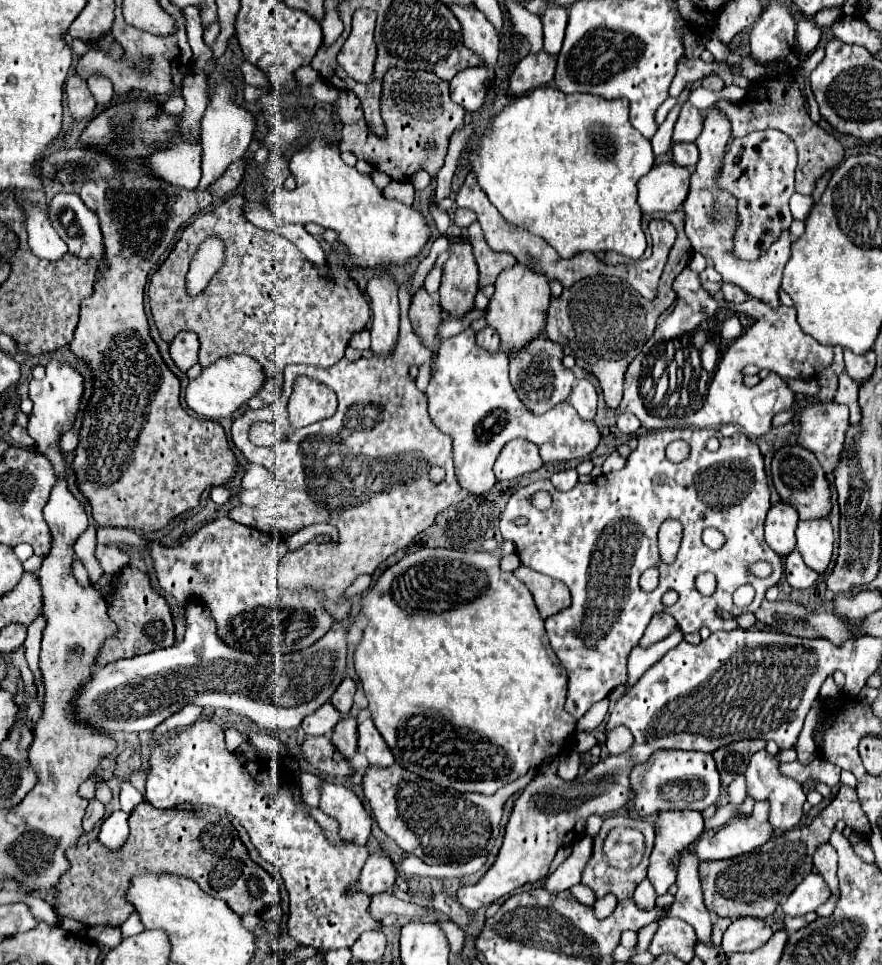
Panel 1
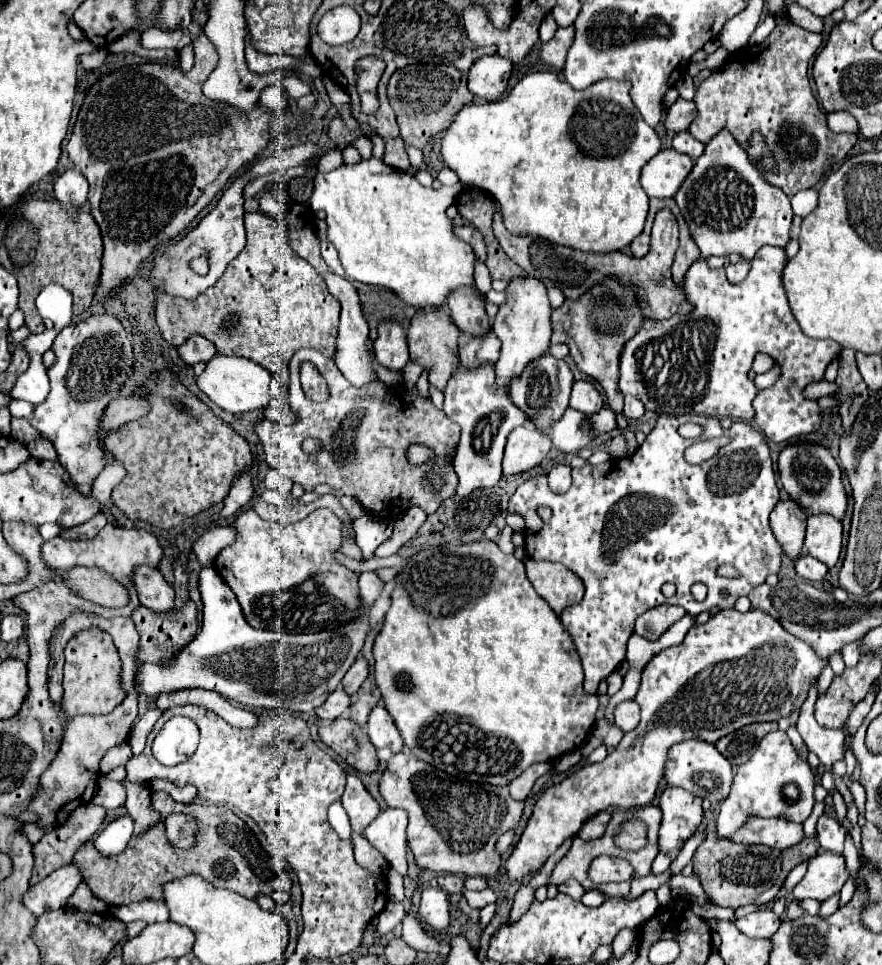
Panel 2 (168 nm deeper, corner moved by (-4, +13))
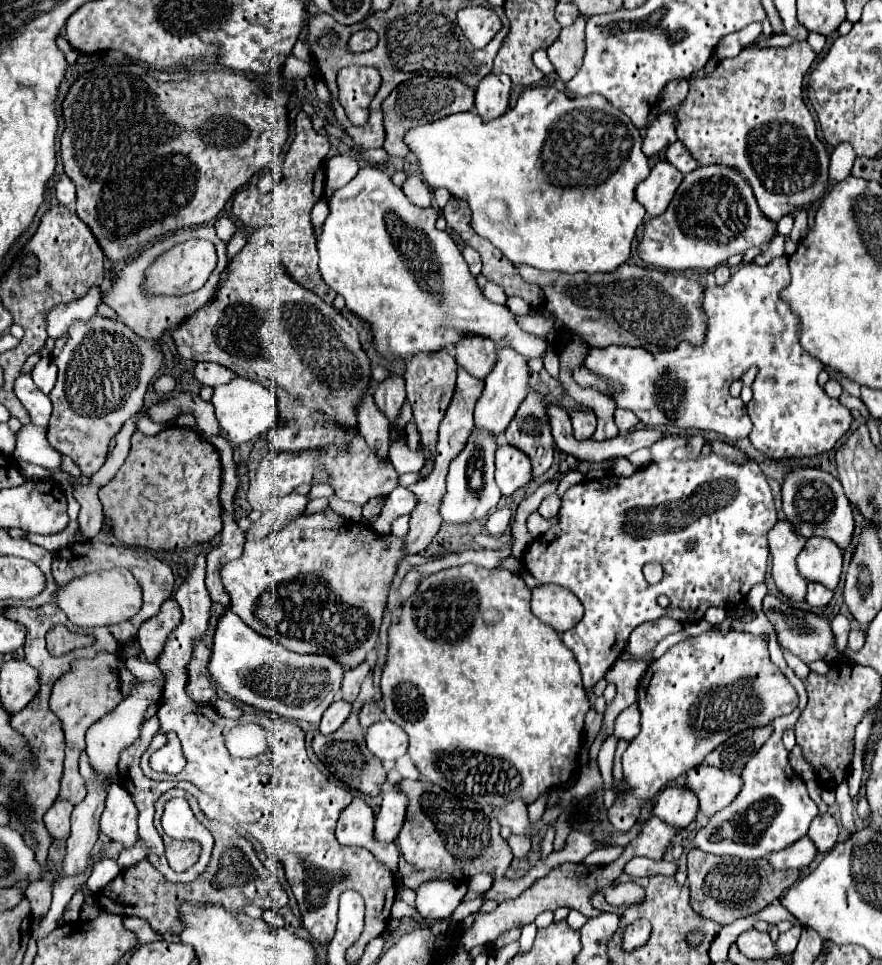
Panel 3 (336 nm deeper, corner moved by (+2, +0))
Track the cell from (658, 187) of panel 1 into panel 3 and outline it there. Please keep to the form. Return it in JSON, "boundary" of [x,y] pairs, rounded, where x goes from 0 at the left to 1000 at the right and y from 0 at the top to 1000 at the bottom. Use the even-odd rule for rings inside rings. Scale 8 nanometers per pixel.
{"boundary":[[[748,167],[741,171],[737,181],[721,194],[721,206],[730,212],[737,225],[746,225],[757,217],[771,188],[773,179],[757,167]]]}

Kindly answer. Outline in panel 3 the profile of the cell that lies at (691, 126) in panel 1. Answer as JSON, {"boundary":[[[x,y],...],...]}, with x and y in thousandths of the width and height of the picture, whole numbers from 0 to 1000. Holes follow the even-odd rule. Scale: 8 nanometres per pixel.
{"boundary":[[[746,117],[739,127],[735,127],[730,138],[730,150],[728,156],[739,163],[762,150],[766,146],[766,121],[764,117]]]}

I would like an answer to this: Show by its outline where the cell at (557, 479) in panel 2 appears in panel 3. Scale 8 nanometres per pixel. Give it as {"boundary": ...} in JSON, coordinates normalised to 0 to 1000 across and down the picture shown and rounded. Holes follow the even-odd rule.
{"boundary":[[[630,511],[628,513],[621,513],[617,519],[615,519],[615,523],[612,523],[612,534],[617,536],[617,538],[626,538],[626,536],[630,536],[633,534],[633,527],[635,527],[635,517],[630,515]]]}

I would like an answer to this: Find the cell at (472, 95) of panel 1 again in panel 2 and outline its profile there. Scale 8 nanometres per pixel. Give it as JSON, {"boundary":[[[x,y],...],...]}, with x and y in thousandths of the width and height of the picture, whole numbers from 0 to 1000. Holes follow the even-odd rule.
{"boundary":[[[567,56],[542,60],[531,73],[531,93],[546,104],[565,104],[578,81],[580,64]]]}

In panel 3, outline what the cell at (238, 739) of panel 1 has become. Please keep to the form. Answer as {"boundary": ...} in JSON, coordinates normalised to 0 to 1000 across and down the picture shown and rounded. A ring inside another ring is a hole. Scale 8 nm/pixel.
{"boundary":[[[401,828],[383,849],[381,867],[388,876],[404,876],[417,880],[424,888],[435,892],[444,905],[451,901],[451,882],[447,874],[433,874],[424,867],[424,840],[410,828]]]}

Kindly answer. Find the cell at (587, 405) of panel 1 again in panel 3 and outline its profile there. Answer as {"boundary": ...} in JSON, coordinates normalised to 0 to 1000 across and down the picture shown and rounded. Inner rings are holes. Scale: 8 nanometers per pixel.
{"boundary":[[[646,426],[649,440],[651,440],[651,453],[655,457],[664,457],[673,451],[676,445],[676,432],[667,426]]]}

